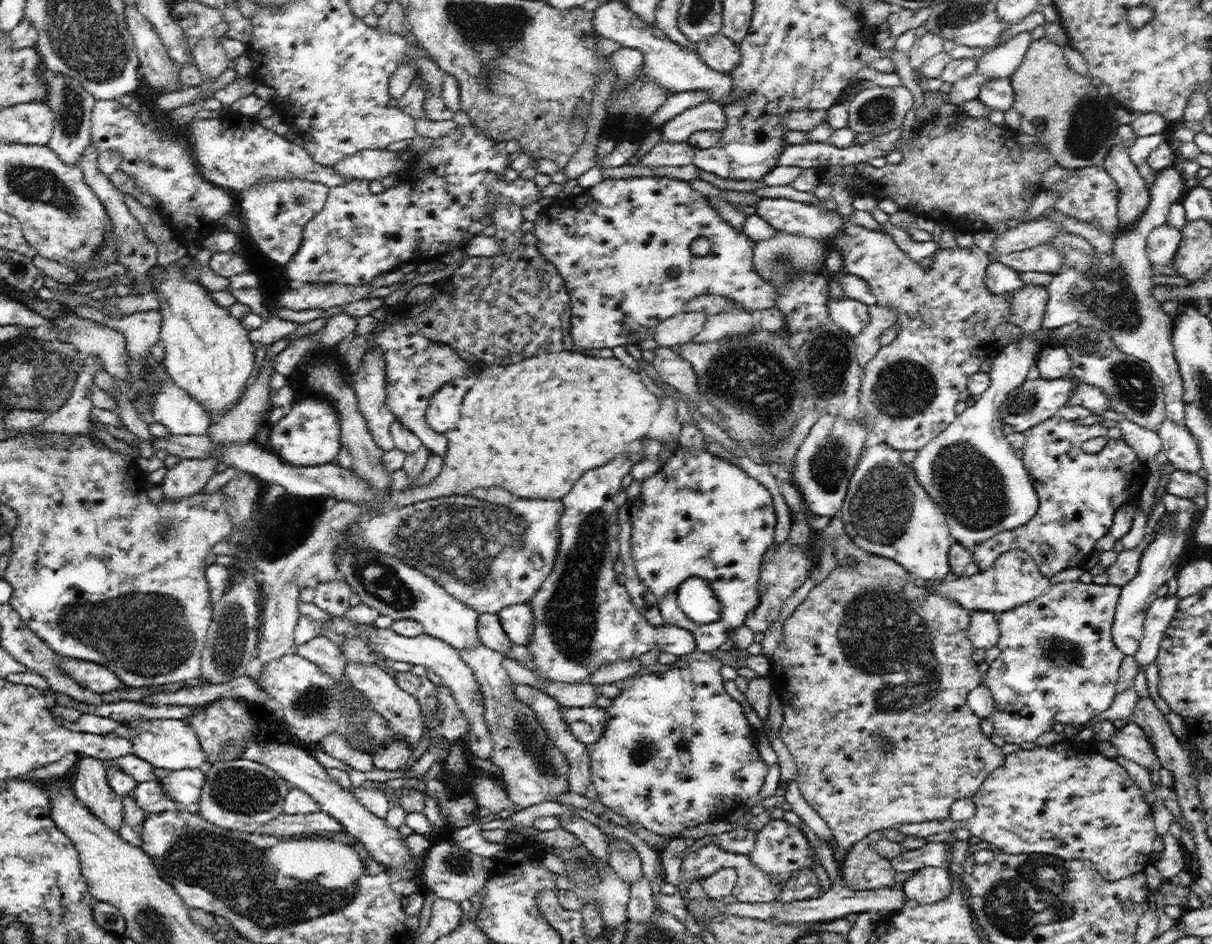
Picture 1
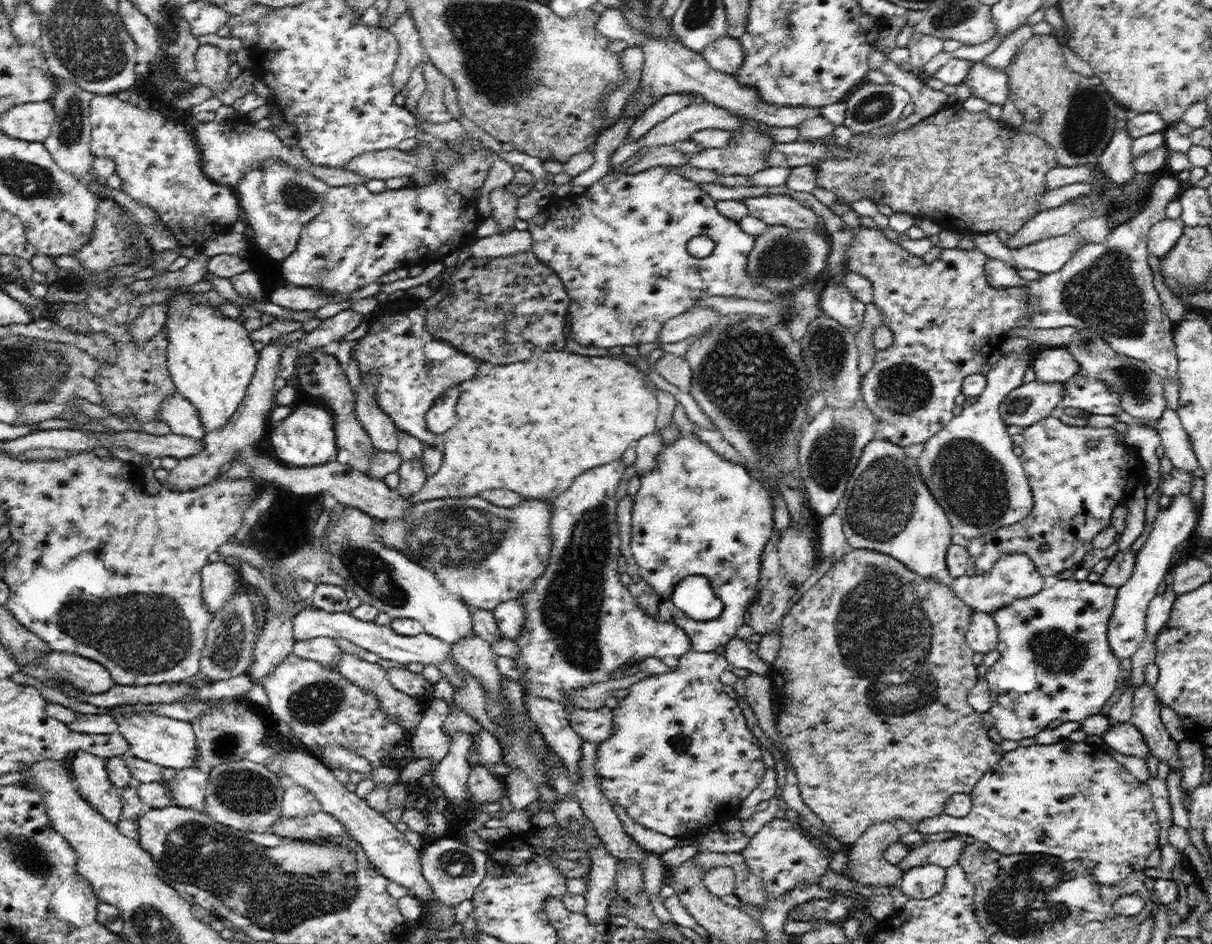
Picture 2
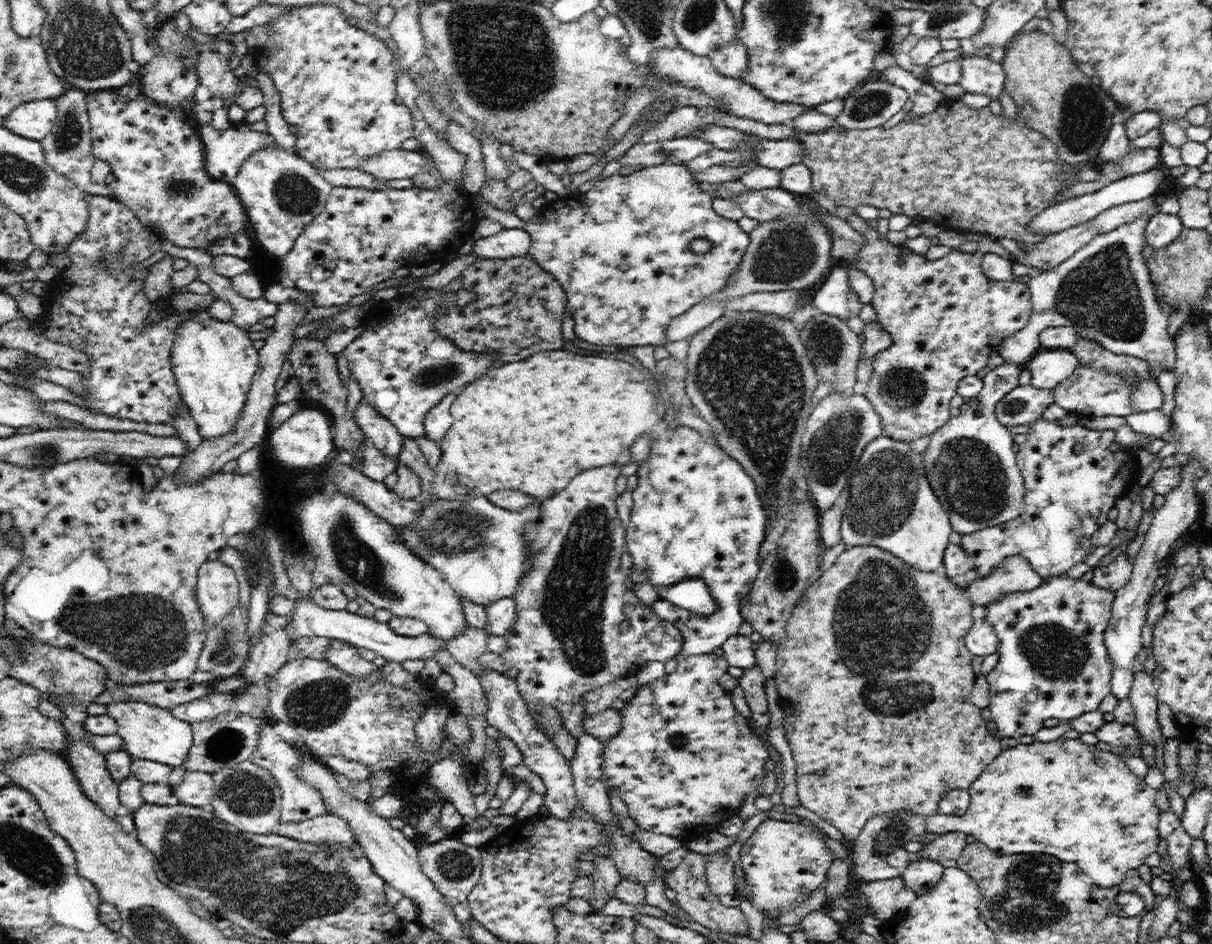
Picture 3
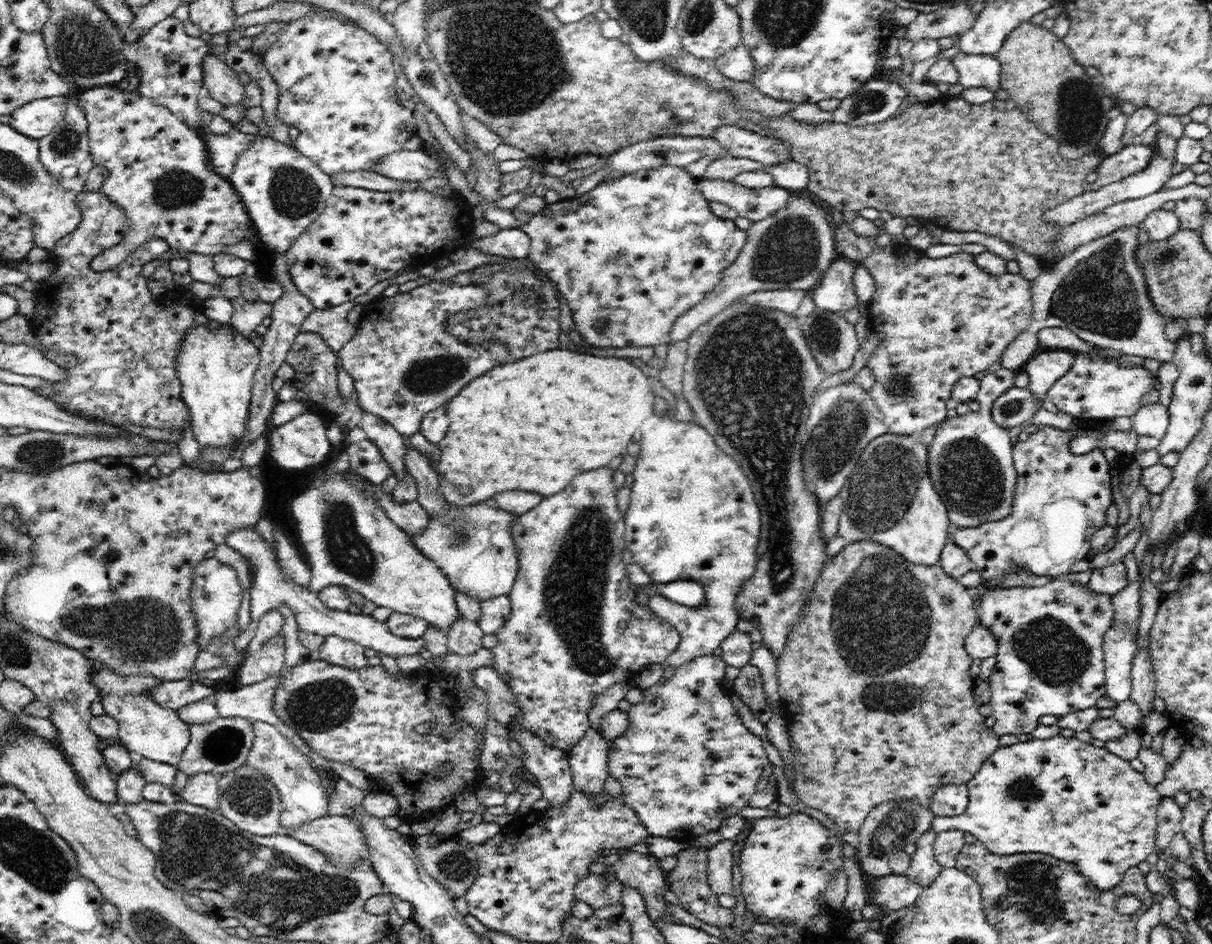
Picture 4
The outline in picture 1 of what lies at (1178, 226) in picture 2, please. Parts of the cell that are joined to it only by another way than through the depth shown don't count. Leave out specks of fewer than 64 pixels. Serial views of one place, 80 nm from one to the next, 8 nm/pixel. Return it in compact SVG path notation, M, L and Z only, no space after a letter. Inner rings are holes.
M1167 223L1153 230L1147 238L1145 251L1150 266L1156 274L1180 276L1176 266L1176 256L1181 245L1181 232Z

